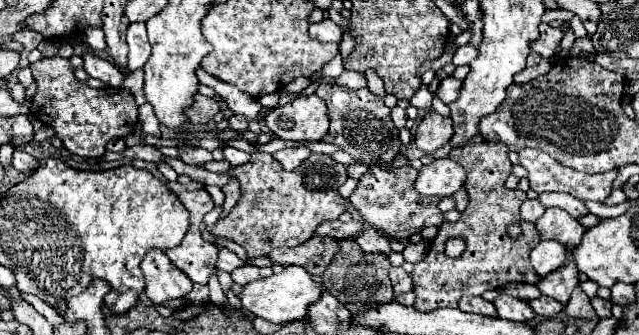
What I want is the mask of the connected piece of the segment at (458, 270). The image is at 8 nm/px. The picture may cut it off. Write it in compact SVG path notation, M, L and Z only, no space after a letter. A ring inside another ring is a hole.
M471 143L459 149L453 149L449 153L449 159L461 163L467 171L467 183L465 189L469 191L469 205L463 211L461 219L457 222L444 222L439 227L437 237L431 241L431 249L425 255L423 261L413 265L411 277L413 277L413 291L415 291L415 305L419 311L433 311L437 307L457 307L459 299L463 295L481 295L483 291L489 289L499 289L505 283L513 283L513 281L521 281L521 283L539 283L539 277L535 275L535 269L531 267L529 261L529 253L533 251L533 247L541 241L541 237L537 235L535 223L525 223L519 219L519 207L521 203L527 199L527 195L521 189L507 189L505 187L505 179L511 173L511 161L509 161L509 149L503 143ZM521 221L521 237L513 239L507 235L507 225ZM451 237L461 237L467 243L465 253L459 259L451 259L445 255L445 241Z

